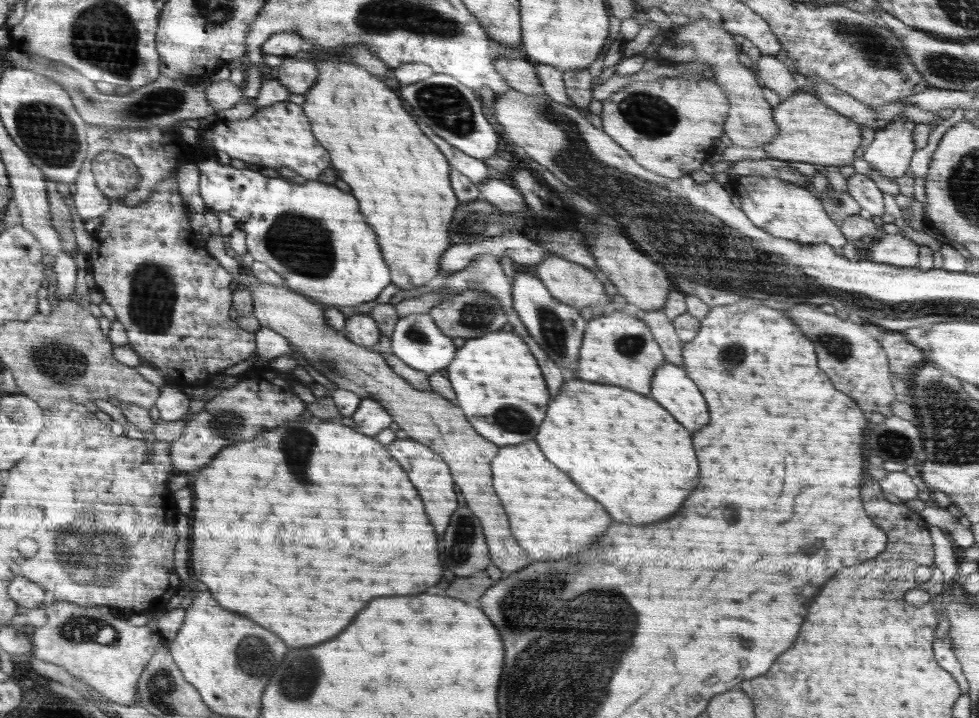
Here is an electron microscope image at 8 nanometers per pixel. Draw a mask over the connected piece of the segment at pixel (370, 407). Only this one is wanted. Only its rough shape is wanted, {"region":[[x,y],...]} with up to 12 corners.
{"region":[[361,399],[351,416],[368,436],[392,424],[390,414],[374,399]]}

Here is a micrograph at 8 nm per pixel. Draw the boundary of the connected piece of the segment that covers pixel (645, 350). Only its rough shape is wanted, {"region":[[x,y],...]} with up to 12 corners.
{"region":[[615,310],[584,331],[578,378],[651,394],[664,355]]}

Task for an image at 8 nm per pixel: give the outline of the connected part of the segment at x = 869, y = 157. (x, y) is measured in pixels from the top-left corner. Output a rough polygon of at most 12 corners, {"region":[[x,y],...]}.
{"region":[[915,122],[875,132],[861,158],[886,178],[902,176],[915,151]]}

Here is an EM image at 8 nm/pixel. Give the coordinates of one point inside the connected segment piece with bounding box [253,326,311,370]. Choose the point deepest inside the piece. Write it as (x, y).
(271, 345)

